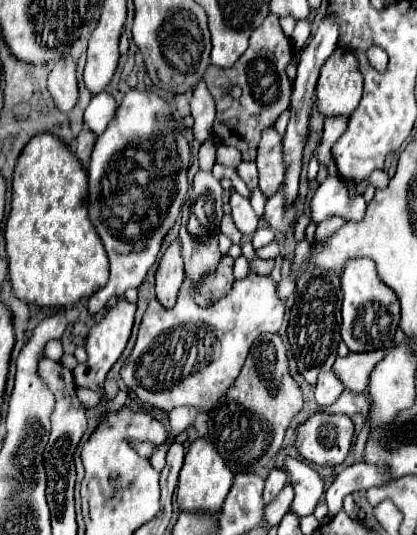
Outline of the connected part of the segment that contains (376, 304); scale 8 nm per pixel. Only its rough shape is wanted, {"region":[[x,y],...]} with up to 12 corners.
{"region":[[370,258],[342,272],[342,340],[390,348],[400,302]]}

